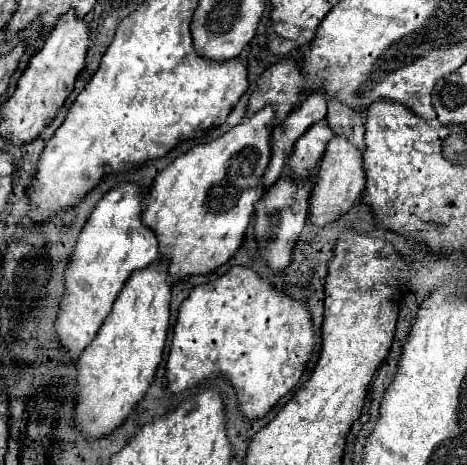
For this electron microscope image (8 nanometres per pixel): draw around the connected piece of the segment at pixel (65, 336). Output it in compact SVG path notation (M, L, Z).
M120 183L98 201L78 235L72 261L68 261L68 271L64 273L64 295L54 323L56 339L72 363L96 337L128 277L158 259L156 235L140 221L142 203L144 191L138 185Z

